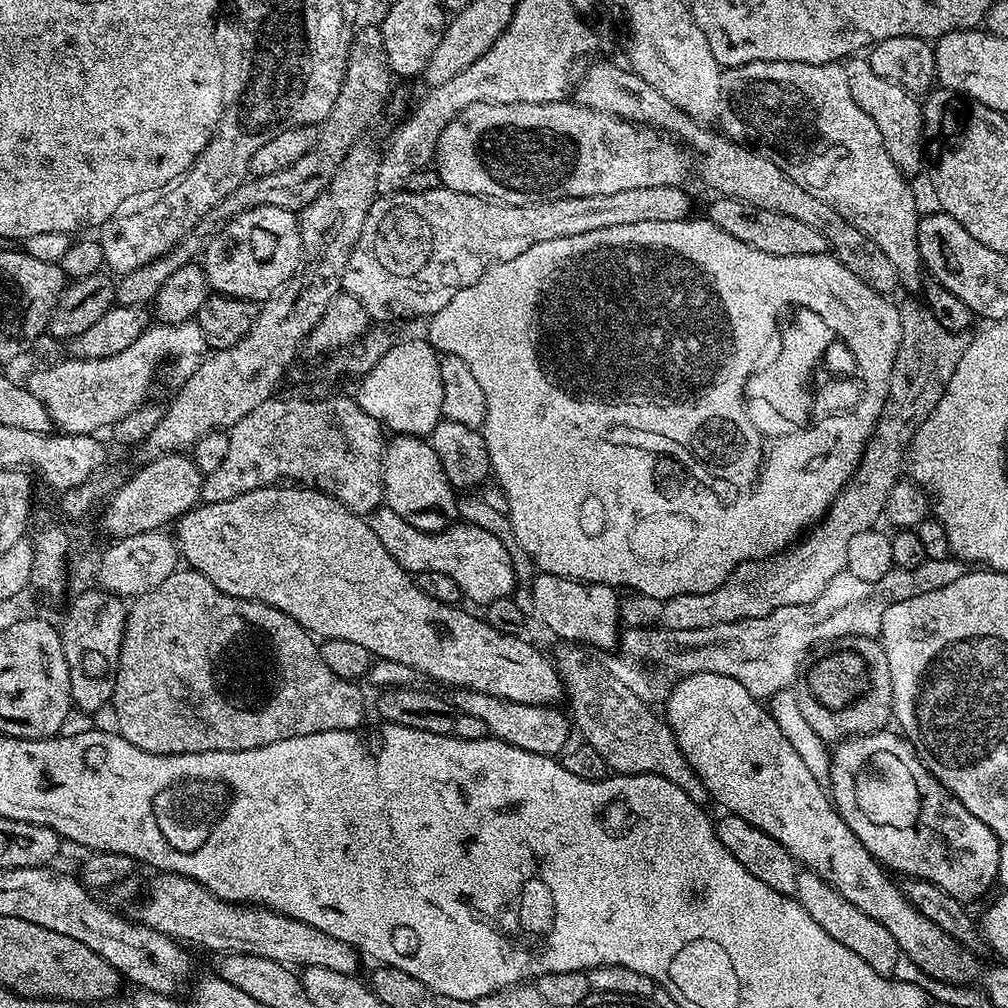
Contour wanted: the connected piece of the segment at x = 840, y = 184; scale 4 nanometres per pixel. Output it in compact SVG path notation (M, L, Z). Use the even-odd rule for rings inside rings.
M755 60L727 69L720 77L718 124L721 124L723 135L770 158L770 162L798 182L802 190L814 194L814 198L822 198L822 202L829 204L842 219L850 222L850 226L862 230L862 234L866 234L866 238L870 238L874 246L894 262L901 289L905 288L908 294L921 291L922 261L916 248L916 228L921 217L916 216L916 196L904 173L894 166L890 154L886 154L878 127L851 98L843 63Z

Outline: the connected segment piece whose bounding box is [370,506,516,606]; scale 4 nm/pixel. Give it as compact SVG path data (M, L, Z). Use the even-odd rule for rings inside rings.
M381 506L371 513L370 523L378 542L386 546L390 558L407 572L437 572L450 574L458 582L460 595L465 601L473 600L479 606L486 606L503 596L512 596L516 584L516 572L512 569L512 556L508 548L492 532L476 524L453 522L443 532L423 532L406 522L394 510Z

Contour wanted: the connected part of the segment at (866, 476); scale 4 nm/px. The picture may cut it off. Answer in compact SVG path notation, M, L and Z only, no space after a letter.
M874 434L869 435L868 442L864 445L860 465L856 467L852 479L836 495L836 501L828 507L827 512L824 513L824 519L807 529L806 538L808 536L808 540L801 539L767 562L748 560L745 564L740 564L726 578L726 582L722 582L722 586L718 586L706 594L682 594L675 596L672 600L664 601L663 627L670 630L700 630L702 627L718 626L719 623L768 616L782 606L814 602L826 590L830 580L840 571L846 569L846 549L850 546L850 538L854 538L854 534L862 534L877 523L876 519L879 521L883 517L886 498L890 498L890 490L894 490L896 481L901 479L909 447L910 442L907 437L905 439L876 438Z

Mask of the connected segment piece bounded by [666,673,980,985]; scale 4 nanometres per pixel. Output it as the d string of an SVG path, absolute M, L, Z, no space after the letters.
M690 673L688 676L679 677L675 683L677 684L673 686L672 693L668 696L666 721L669 727L672 728L672 732L676 735L677 744L681 748L681 754L685 756L689 767L696 771L700 781L708 787L713 801L724 800L725 806L728 807L725 809L731 815L741 816L746 822L758 826L758 830L770 834L770 838L774 838L779 842L807 871L812 872L816 876L821 876L831 888L836 888L838 894L842 894L842 898L846 898L846 902L850 902L858 910L862 910L862 914L870 914L870 918L882 922L882 926L886 926L886 930L890 930L890 934L894 934L894 942L898 942L902 956L909 959L918 970L924 973L925 977L957 985L967 985L969 982L975 981L972 979L980 972L980 964L976 961L979 960L977 953L968 951L963 945L952 938L950 934L946 934L945 930L940 930L934 922L924 917L910 901L905 899L904 893L896 884L895 886L892 885L893 877L869 854L866 846L862 846L862 842L858 842L854 830L850 830L850 826L846 826L846 822L836 813L825 785L820 784L818 778L814 778L814 774L810 774L808 767L802 763L802 757L798 755L798 750L794 750L794 746L790 746L789 740L786 739L786 734L782 734L782 730L778 730L778 722L774 722L774 718L768 713L767 707L759 699L752 697L749 690L746 690L746 687L742 686L741 682L735 681L734 678L724 677L722 674Z

